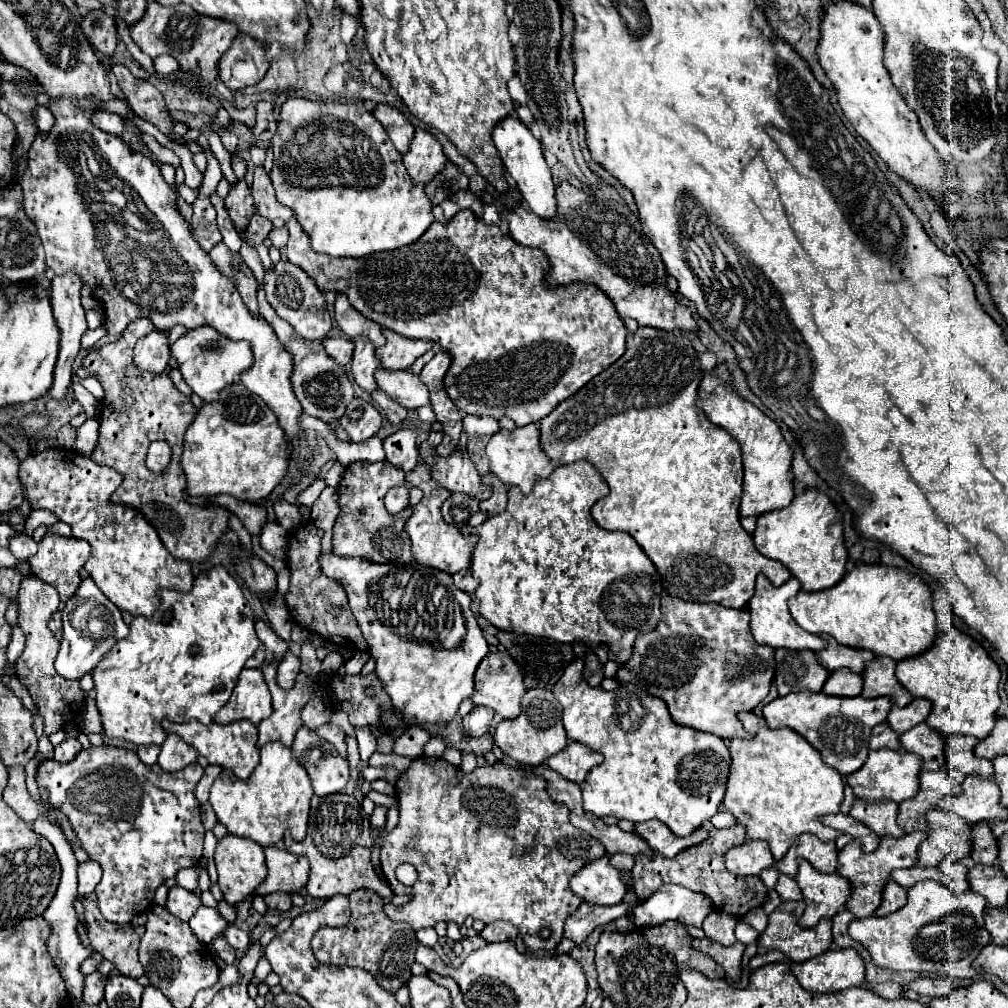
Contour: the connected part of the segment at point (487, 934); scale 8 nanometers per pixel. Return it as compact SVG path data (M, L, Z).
M493 921L489 925L485 925L485 929L479 933L481 939L485 939L487 943L495 943L495 941L513 941L517 945L517 951L525 953L525 945L523 939L519 935L519 929L507 921Z

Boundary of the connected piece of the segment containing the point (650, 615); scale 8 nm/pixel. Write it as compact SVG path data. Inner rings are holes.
M577 461L577 463L569 463L569 465L559 465L547 479L535 481L533 491L529 495L523 495L521 489L517 487L509 487L509 503L507 509L499 515L489 517L487 521L483 521L479 527L475 527L475 531L479 533L479 541L473 547L473 561L471 561L471 573L473 577L479 579L479 587L475 591L475 597L481 601L481 609L479 613L497 629L505 629L511 633L527 633L527 635L539 635L539 637L551 637L555 641L561 643L575 643L575 641L583 641L589 647L599 647L599 645L607 645L609 649L609 659L617 661L617 663L625 663L631 657L633 651L633 643L637 639L637 635L651 631L653 627L657 627L659 617L661 617L661 593L663 593L663 585L661 585L661 575L657 573L653 561L649 561L647 553L637 545L637 541L627 535L627 533L613 533L613 531L605 531L601 529L589 509L595 501L603 499L609 493L609 487L605 483L605 479L601 477L601 473L589 463L589 461Z

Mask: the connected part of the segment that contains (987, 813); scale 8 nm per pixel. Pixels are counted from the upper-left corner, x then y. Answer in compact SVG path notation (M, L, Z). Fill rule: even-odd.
M967 775L963 781L963 793L955 797L945 797L939 805L963 817L969 825L979 821L1005 821L1007 809L1001 805L1001 791L995 779Z

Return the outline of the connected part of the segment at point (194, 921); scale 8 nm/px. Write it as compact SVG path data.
M201 905L197 913L189 919L189 927L201 943L211 943L227 927L227 921L219 915L217 909L209 909Z

